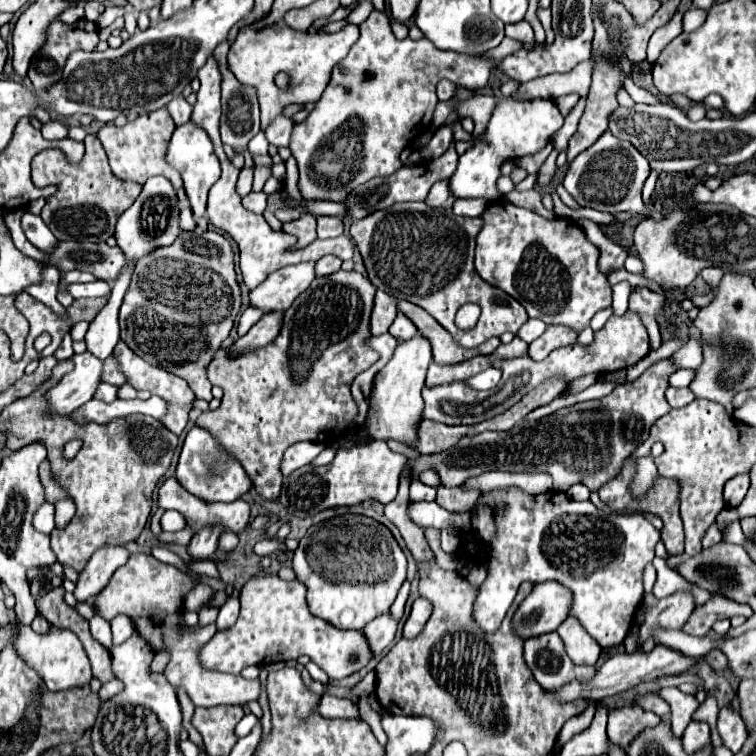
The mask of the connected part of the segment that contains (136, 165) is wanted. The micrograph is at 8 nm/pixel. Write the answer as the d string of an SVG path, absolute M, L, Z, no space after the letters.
M161 107L161 109L153 111L153 113L137 117L135 121L127 123L125 127L115 127L113 123L107 123L105 127L99 129L97 135L99 135L101 143L103 143L103 149L105 149L107 157L109 157L109 167L119 179L145 183L153 175L163 175L173 183L175 189L179 189L179 187L183 187L181 175L179 175L177 169L173 169L165 161L165 151L167 151L169 139L171 139L175 128L176 125L171 115L167 113L165 107Z

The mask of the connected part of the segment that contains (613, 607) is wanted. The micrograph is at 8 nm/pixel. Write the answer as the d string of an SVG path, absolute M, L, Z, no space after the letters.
M517 487L485 493L479 497L473 509L481 505L489 507L495 519L495 535L489 541L485 541L483 565L487 569L487 577L479 587L473 611L473 621L481 627L481 631L497 631L523 581L531 581L533 585L557 581L573 593L569 615L573 615L601 647L613 647L623 643L631 627L635 609L643 597L643 569L649 561L653 561L655 545L661 539L659 531L651 525L651 521L647 521L645 513L605 513L597 509L591 501L573 501L561 491L527 495Z

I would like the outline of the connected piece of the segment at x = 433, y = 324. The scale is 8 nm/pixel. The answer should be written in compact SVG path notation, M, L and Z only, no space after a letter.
M399 301L399 311L405 313L417 325L421 335L425 335L431 341L433 359L437 363L461 363L475 355L489 355L501 345L499 337L493 337L493 339L481 343L481 347L465 349L465 347L453 343L453 337L425 309L421 309L409 301Z

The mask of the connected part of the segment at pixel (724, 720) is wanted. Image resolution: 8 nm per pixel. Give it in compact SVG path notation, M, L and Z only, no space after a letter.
M725 705L719 711L717 729L719 729L719 735L723 739L723 745L729 747L733 753L737 753L743 747L743 743L745 743L745 723L743 723L739 713L729 709L729 705Z

